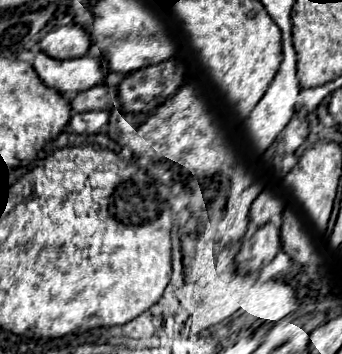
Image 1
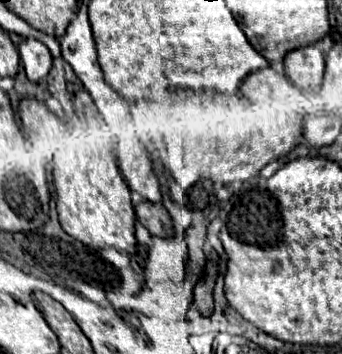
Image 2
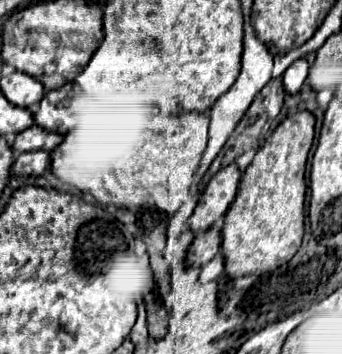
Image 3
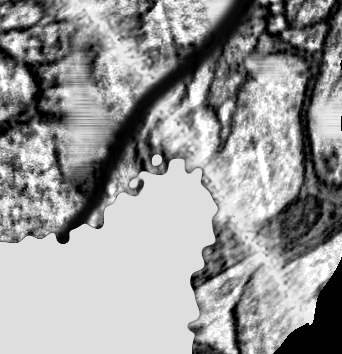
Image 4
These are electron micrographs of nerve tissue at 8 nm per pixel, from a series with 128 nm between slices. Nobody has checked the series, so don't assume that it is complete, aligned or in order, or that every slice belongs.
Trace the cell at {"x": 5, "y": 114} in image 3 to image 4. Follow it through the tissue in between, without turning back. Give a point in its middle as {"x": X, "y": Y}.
{"x": 40, "y": 45}

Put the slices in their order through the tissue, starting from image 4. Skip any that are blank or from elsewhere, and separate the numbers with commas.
4, 1, 3, 2

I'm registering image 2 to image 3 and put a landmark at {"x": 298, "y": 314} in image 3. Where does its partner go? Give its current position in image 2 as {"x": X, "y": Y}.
{"x": 58, "y": 293}

